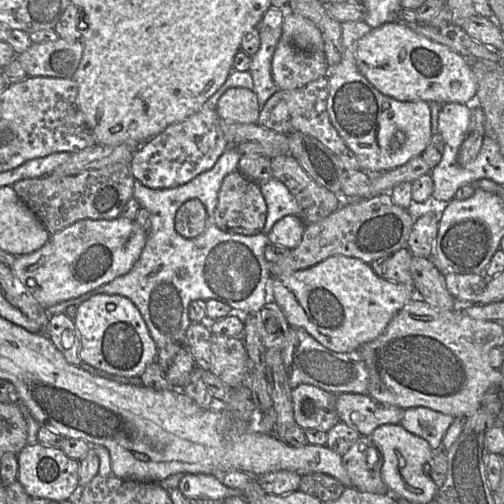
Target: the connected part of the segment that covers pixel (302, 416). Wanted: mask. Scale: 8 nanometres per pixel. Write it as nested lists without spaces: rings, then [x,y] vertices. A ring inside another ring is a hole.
[[[301,384],[291,391],[293,415],[303,430],[328,432],[340,422],[336,410],[336,395],[309,384]]]

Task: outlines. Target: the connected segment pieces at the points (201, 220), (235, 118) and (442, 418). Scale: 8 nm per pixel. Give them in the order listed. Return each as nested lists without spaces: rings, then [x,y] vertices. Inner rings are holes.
[[[191,199],[183,203],[175,215],[175,230],[186,238],[199,236],[206,226],[206,209],[198,199]]]
[[[229,88],[219,99],[216,112],[220,119],[241,124],[258,122],[260,106],[257,95],[248,88]]]
[[[413,407],[403,413],[400,425],[408,432],[424,439],[435,451],[441,447],[446,431],[454,417],[426,407]]]

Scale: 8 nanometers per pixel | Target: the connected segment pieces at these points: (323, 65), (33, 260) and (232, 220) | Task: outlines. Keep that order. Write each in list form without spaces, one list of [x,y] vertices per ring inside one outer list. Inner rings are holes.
[[[284,36],[279,40],[271,63],[272,78],[280,90],[301,88],[321,77],[327,77],[328,63],[324,52],[306,52],[295,47]]]
[[[120,216],[112,220],[81,220],[51,235],[40,249],[16,256],[10,270],[46,309],[128,273],[145,246],[146,233],[134,220]]]
[[[237,170],[224,177],[214,211],[214,222],[221,231],[228,234],[253,236],[262,232],[266,216],[267,206],[258,184],[247,179]]]

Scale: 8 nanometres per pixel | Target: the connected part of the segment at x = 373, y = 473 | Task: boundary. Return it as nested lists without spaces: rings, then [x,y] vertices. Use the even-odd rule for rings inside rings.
[[[361,436],[342,456],[352,487],[360,492],[386,494],[387,486],[381,478],[383,456],[370,437]]]

